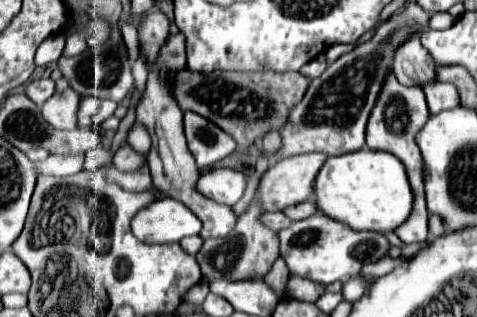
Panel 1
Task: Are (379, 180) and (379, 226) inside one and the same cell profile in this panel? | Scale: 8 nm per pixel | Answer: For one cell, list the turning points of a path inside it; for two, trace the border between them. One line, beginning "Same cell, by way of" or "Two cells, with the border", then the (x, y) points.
Same cell, by way of (386, 216)

